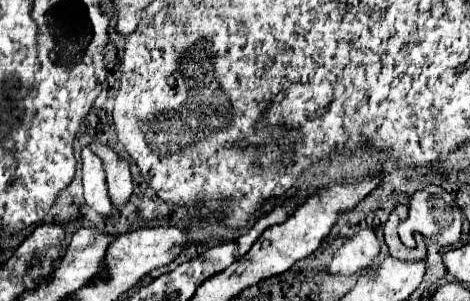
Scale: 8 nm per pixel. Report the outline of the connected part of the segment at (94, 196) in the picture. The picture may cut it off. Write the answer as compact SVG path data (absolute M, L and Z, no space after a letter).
M86 146L82 150L82 182L84 182L84 200L86 204L102 216L112 212L112 202L106 188L106 176L102 160Z

